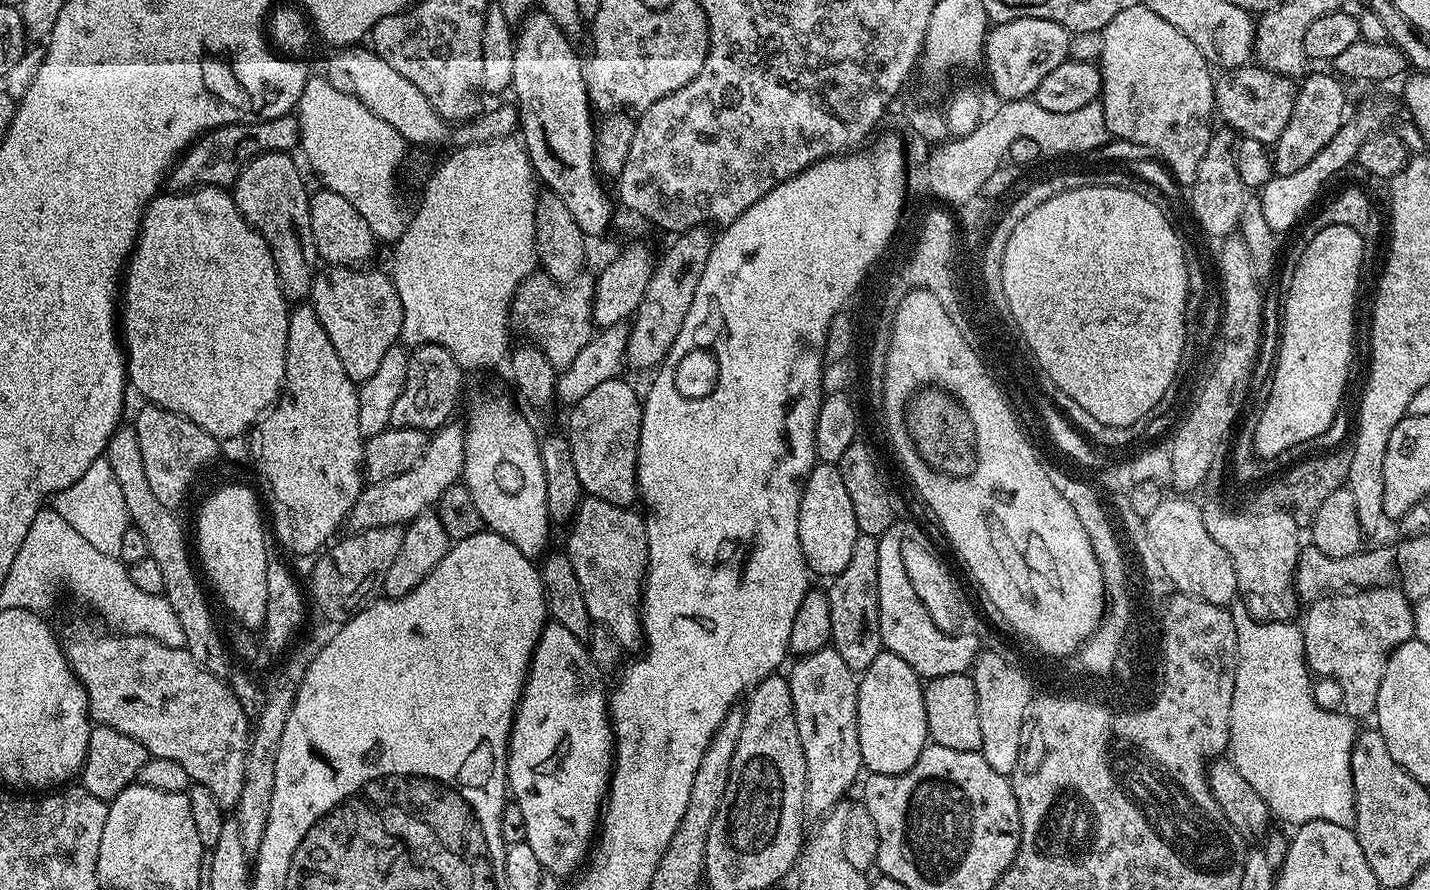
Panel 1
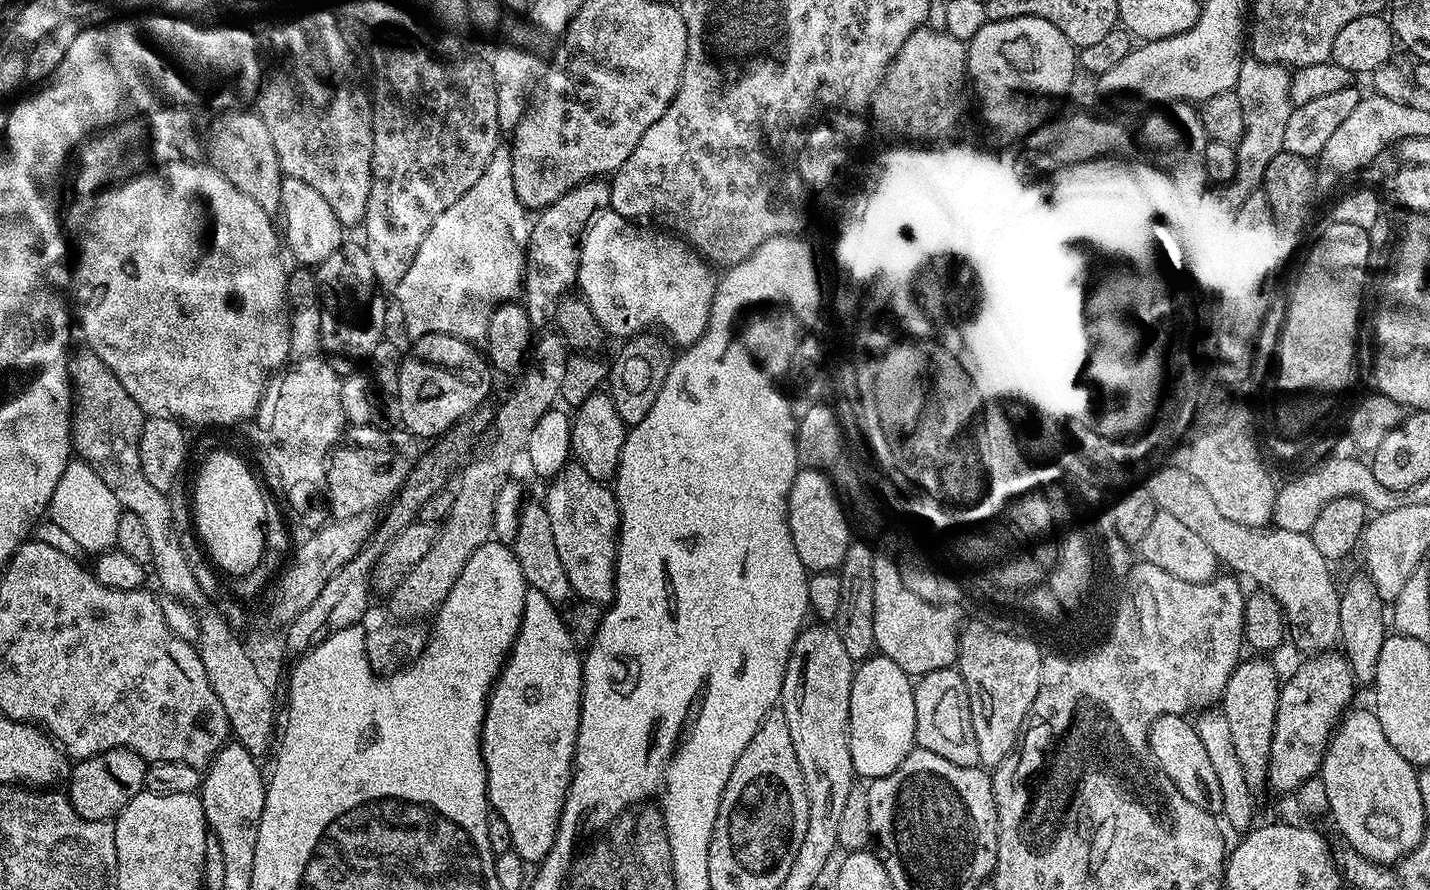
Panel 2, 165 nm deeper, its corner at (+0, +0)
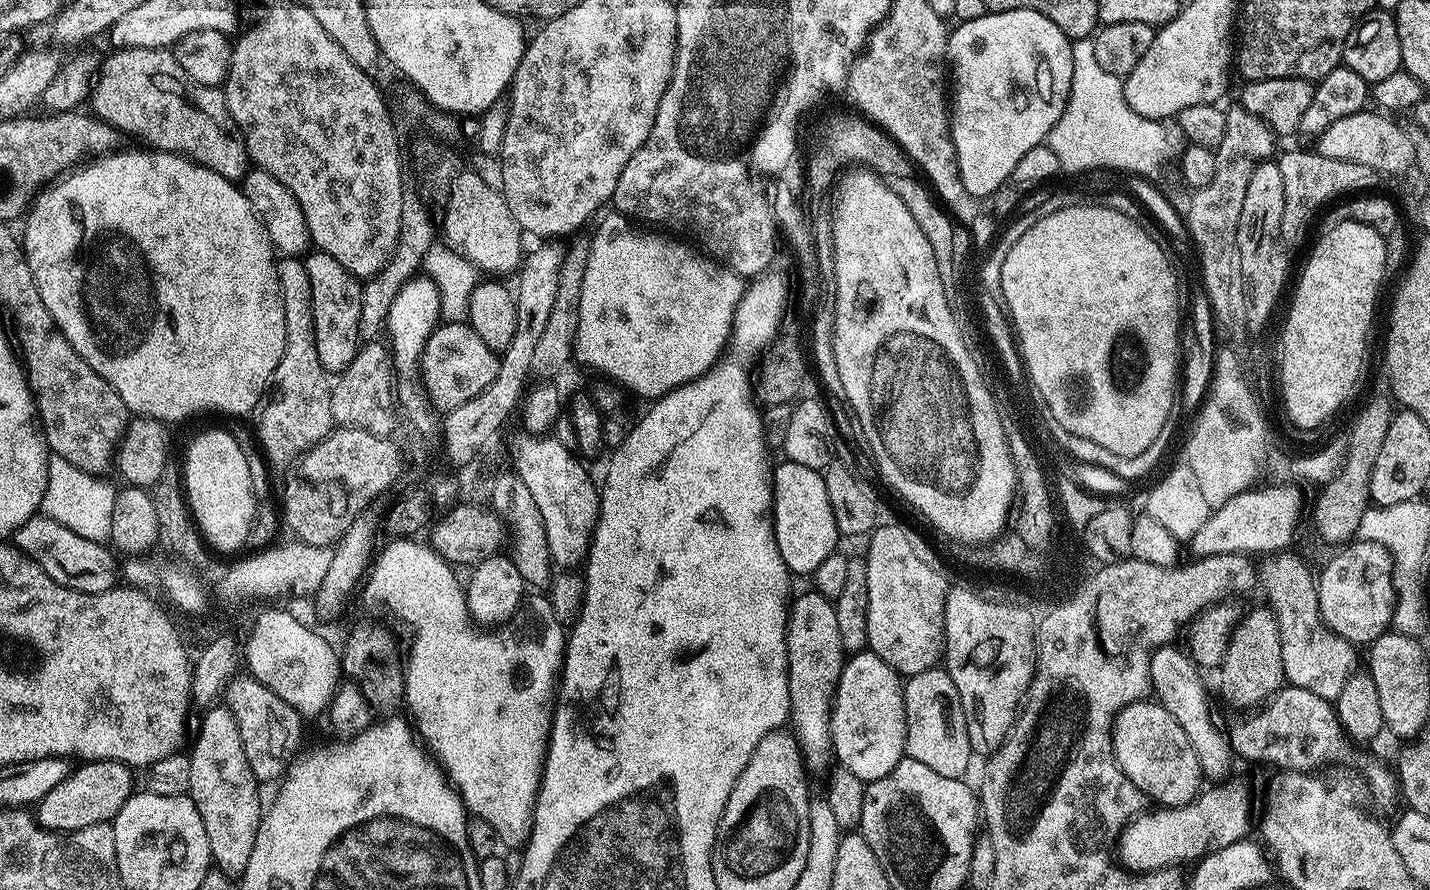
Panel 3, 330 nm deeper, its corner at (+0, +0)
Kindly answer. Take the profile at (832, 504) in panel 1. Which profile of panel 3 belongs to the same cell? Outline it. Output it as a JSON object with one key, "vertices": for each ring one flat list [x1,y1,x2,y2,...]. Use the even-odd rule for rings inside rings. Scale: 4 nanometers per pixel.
{"vertices":[[785,459,784,464,775,465,774,471,771,473,770,479,772,481,772,525,774,526,774,534,776,535,776,541,778,542,778,550,782,554,782,562,788,567,789,573,795,574,796,572,800,576,811,577,818,570,818,566,822,566,822,561,825,558,830,558,832,552,837,551,838,542,841,543,842,537,838,526,834,522,834,510,830,510,830,497,826,494,826,482,823,475,817,469,810,466,798,466,798,462,794,462,790,459]]}

